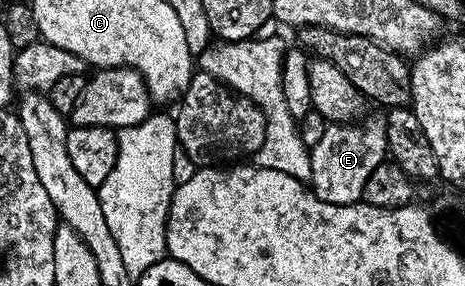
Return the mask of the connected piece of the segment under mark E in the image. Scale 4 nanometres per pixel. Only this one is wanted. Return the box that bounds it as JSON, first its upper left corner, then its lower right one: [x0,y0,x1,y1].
[309,118,388,207]

